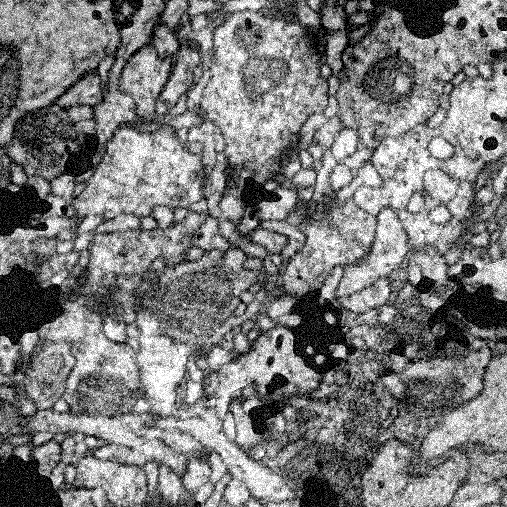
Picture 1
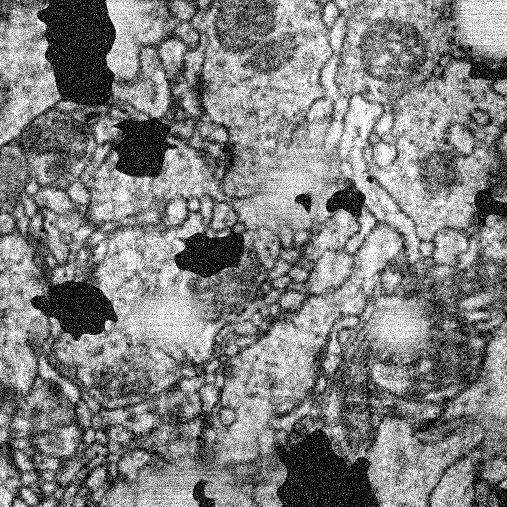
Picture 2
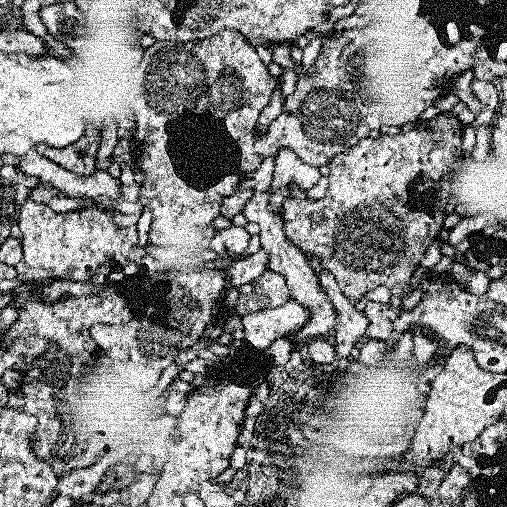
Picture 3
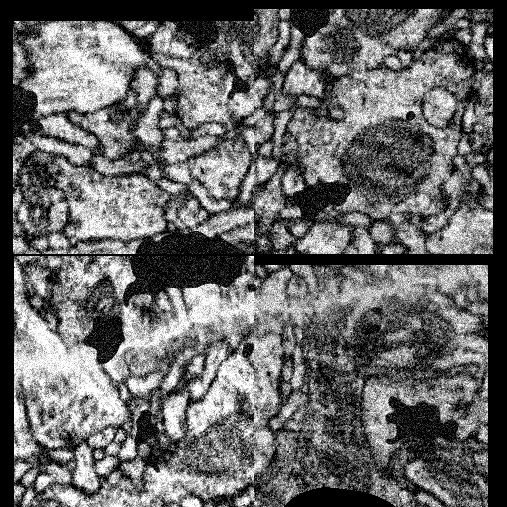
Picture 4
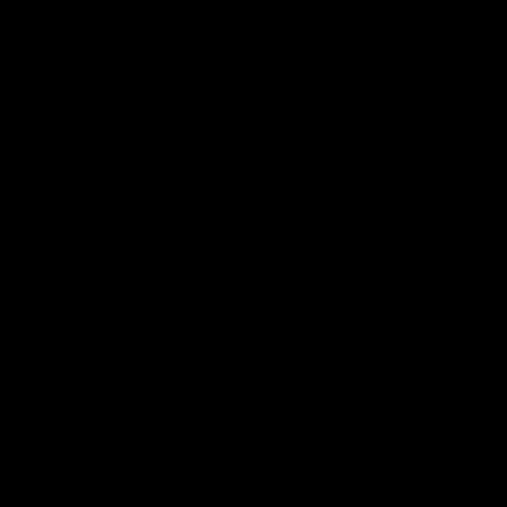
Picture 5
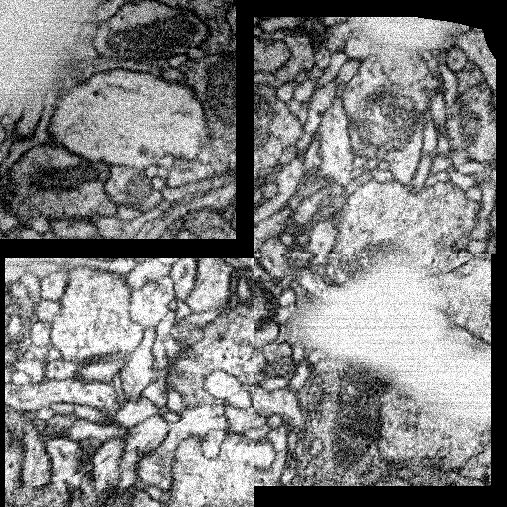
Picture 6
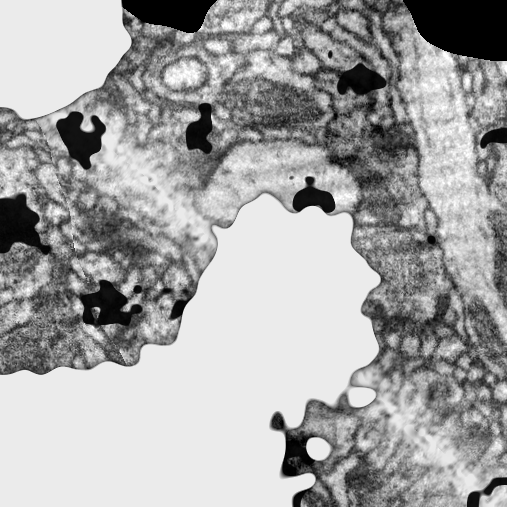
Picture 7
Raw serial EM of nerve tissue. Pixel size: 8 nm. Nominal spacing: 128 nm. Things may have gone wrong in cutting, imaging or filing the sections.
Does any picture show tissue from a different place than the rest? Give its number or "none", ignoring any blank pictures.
none

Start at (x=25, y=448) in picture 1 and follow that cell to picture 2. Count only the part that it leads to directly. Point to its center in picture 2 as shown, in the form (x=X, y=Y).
(x=42, y=462)

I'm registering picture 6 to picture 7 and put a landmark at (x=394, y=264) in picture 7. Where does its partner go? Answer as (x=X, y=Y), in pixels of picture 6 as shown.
(x=33, y=185)

